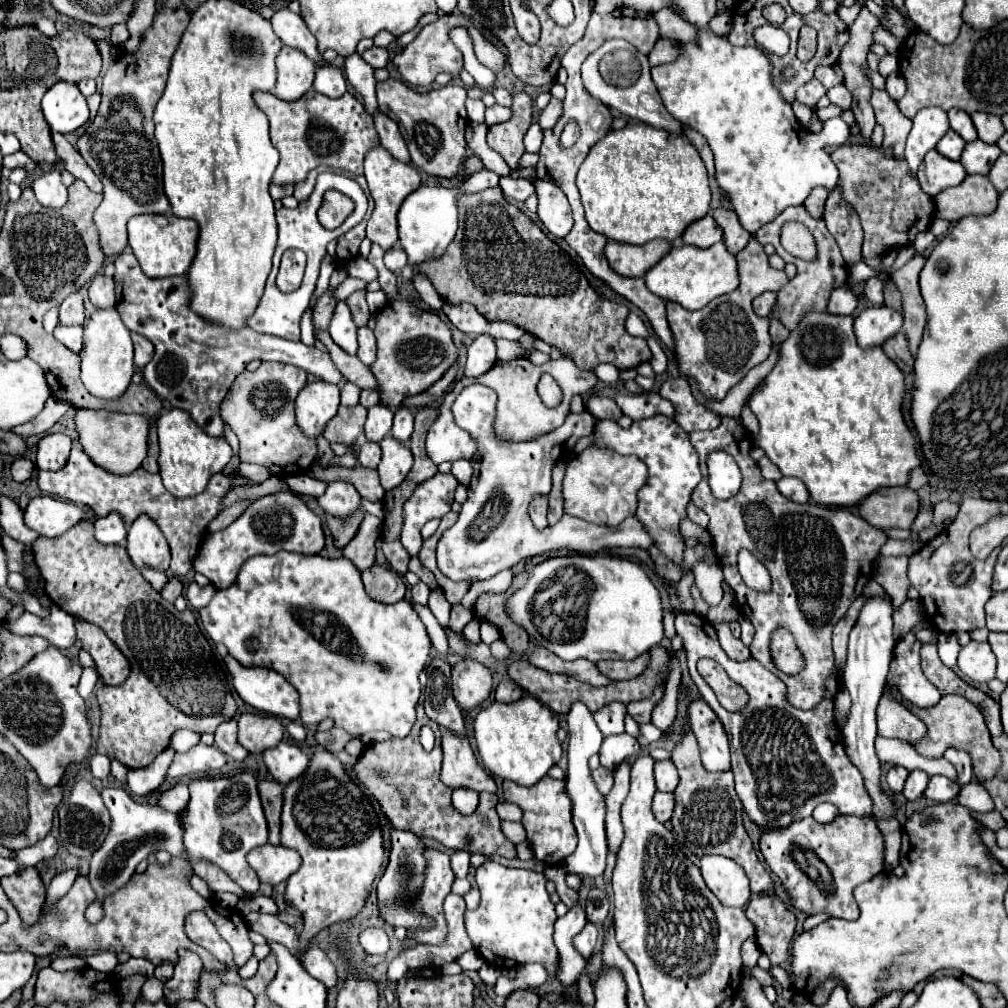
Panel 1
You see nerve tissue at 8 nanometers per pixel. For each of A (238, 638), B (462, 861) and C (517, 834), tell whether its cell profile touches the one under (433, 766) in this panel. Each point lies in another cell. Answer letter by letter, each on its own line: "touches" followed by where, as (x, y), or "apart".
A: touches (412, 727)
B: touches (464, 850)
C: touches (506, 835)

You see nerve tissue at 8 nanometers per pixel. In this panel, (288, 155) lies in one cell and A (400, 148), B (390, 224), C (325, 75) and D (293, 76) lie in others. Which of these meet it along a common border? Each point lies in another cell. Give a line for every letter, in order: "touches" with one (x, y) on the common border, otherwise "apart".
A: touches (375, 128)
B: touches (364, 157)
C: touches (326, 95)
D: touches (289, 100)

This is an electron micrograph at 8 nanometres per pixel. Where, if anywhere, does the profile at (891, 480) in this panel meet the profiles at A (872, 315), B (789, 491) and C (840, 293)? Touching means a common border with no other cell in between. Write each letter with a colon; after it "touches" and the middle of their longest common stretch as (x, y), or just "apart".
A: touches (856, 337)
B: touches (802, 482)
C: touches (838, 314)

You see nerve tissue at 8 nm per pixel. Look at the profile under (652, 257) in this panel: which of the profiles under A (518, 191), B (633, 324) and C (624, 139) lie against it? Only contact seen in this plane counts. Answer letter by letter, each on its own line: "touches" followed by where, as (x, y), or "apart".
A: apart
B: apart
C: touches (643, 242)

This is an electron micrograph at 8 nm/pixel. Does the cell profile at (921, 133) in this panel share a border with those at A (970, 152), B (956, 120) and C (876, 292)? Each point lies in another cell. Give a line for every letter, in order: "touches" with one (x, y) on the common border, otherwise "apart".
A: apart
B: touches (948, 119)
C: apart

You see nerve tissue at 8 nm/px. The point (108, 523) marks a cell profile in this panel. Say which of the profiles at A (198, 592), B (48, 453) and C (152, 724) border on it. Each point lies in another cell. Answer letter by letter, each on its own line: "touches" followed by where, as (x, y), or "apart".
A: apart
B: apart
C: touches (101, 542)

